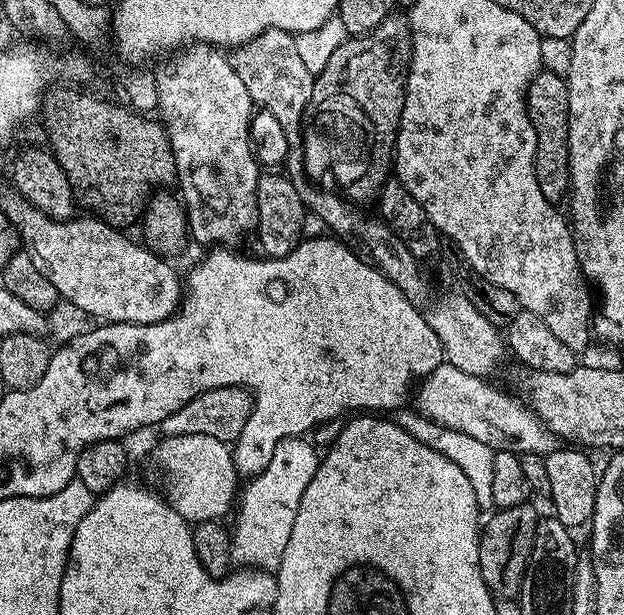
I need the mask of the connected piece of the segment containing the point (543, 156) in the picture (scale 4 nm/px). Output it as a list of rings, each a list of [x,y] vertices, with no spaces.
[[[541,70],[528,84],[524,99],[528,107],[530,126],[534,126],[534,174],[542,194],[551,204],[559,205],[567,195],[568,187],[568,82],[563,75]]]

